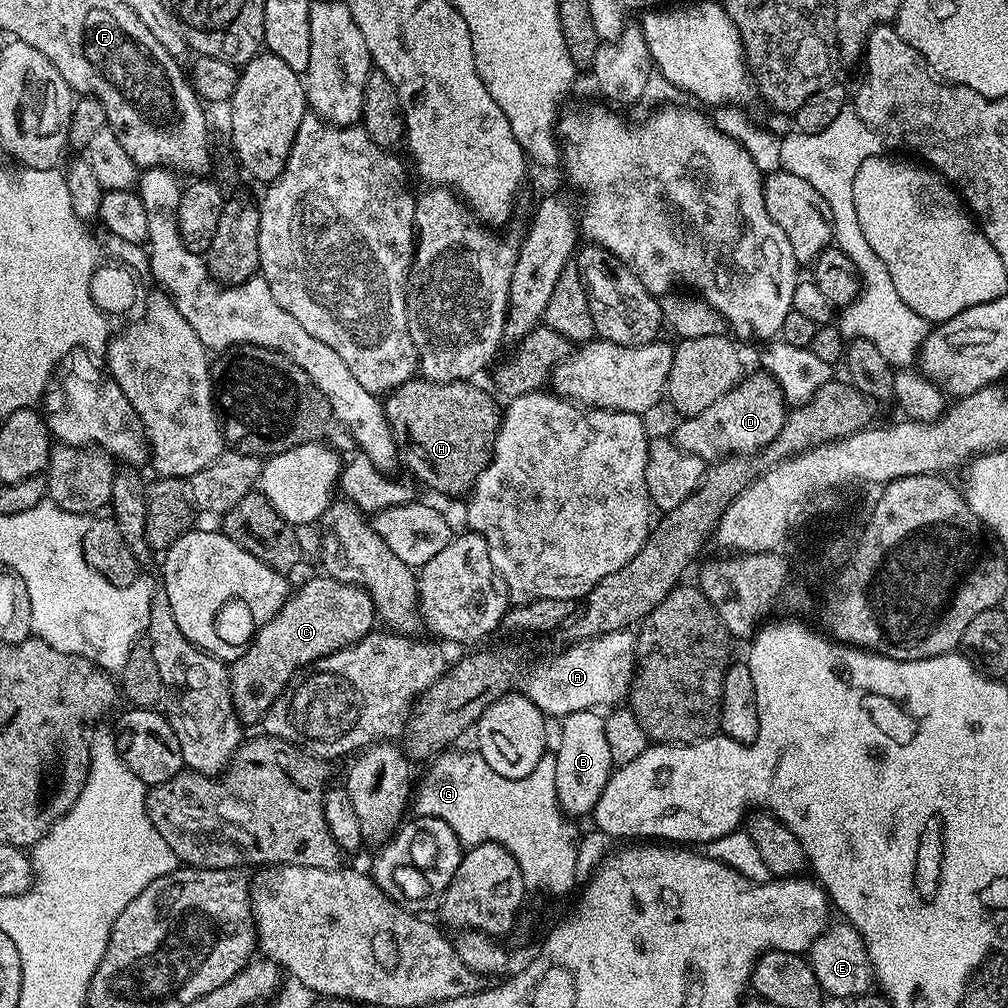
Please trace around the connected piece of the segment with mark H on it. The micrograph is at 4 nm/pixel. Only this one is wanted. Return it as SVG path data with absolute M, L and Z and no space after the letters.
M413 378L383 397L382 403L384 406L384 413L388 419L388 428L391 430L399 451L402 453L403 463L404 460L408 463L409 470L412 471L426 487L433 488L434 491L441 492L444 496L464 497L467 497L469 493L471 493L472 488L475 487L476 479L486 470L486 466L492 461L494 442L496 441L497 434L500 432L500 421L502 419L501 405L496 405L497 397L493 395L491 391L489 392L490 393L484 388L479 388L476 382L469 382L466 380L459 380L458 382L434 382L433 380L426 380L423 378Z

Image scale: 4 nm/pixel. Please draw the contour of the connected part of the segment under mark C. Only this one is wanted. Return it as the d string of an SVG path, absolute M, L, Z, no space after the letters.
M327 574L319 575L313 580L306 581L297 592L295 589L278 610L278 614L274 614L274 618L270 618L270 622L262 626L253 636L251 644L231 661L228 673L230 694L234 702L234 710L245 725L252 724L255 720L256 723L263 721L266 710L270 710L272 703L283 694L285 688L296 679L301 670L324 656L357 644L363 636L373 631L375 624L372 623L377 623L376 607L368 591L356 584L338 582Z

